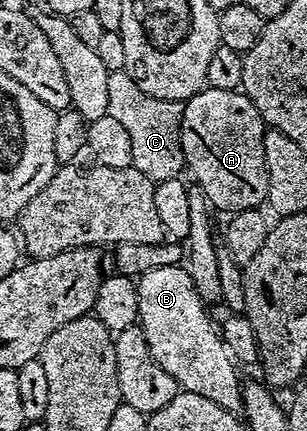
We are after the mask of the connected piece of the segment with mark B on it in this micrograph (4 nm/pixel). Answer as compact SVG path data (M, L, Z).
M183 264L171 265L170 267L154 267L154 271L146 271L136 281L136 290L138 291L138 315L140 330L146 335L146 343L150 347L150 355L154 355L154 359L158 363L158 367L162 367L162 371L166 371L177 383L177 386L185 393L193 393L194 395L202 395L202 399L210 399L210 403L218 403L218 407L222 407L226 411L234 414L239 414L242 410L242 391L240 390L242 384L242 376L236 368L237 362L234 360L231 353L228 352L228 346L224 344L224 338L221 330L214 322L208 318L209 306L198 295L198 291L194 287L194 283L190 279L187 268Z

